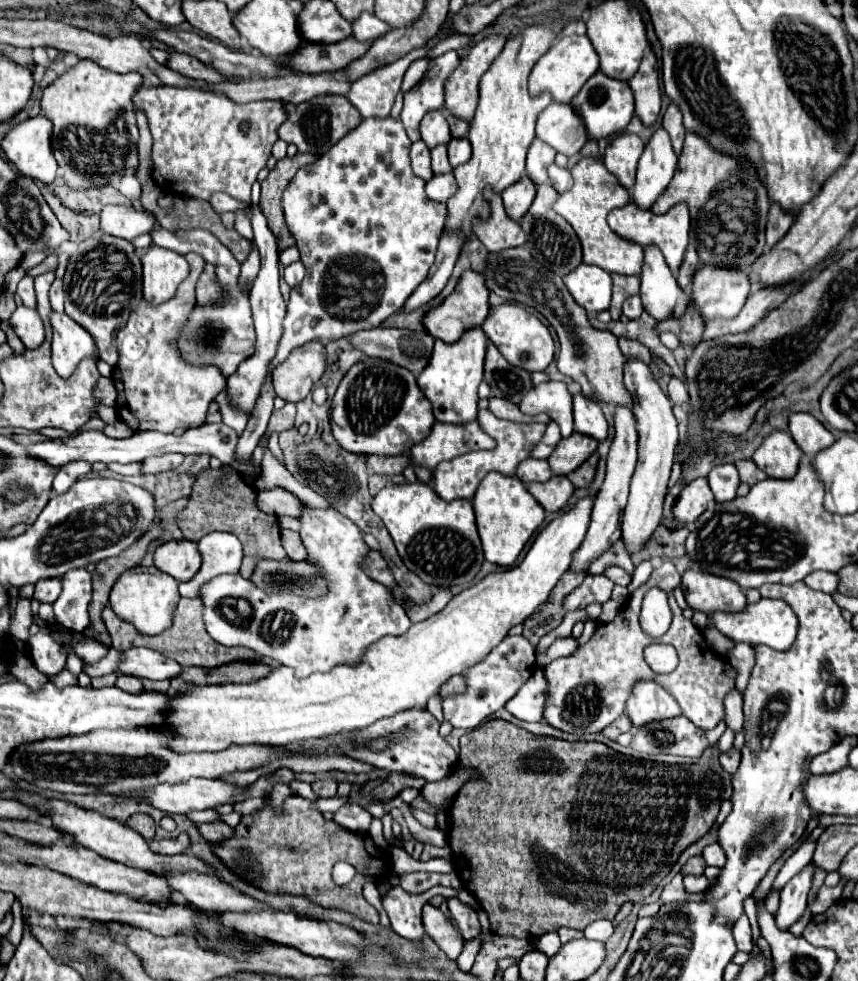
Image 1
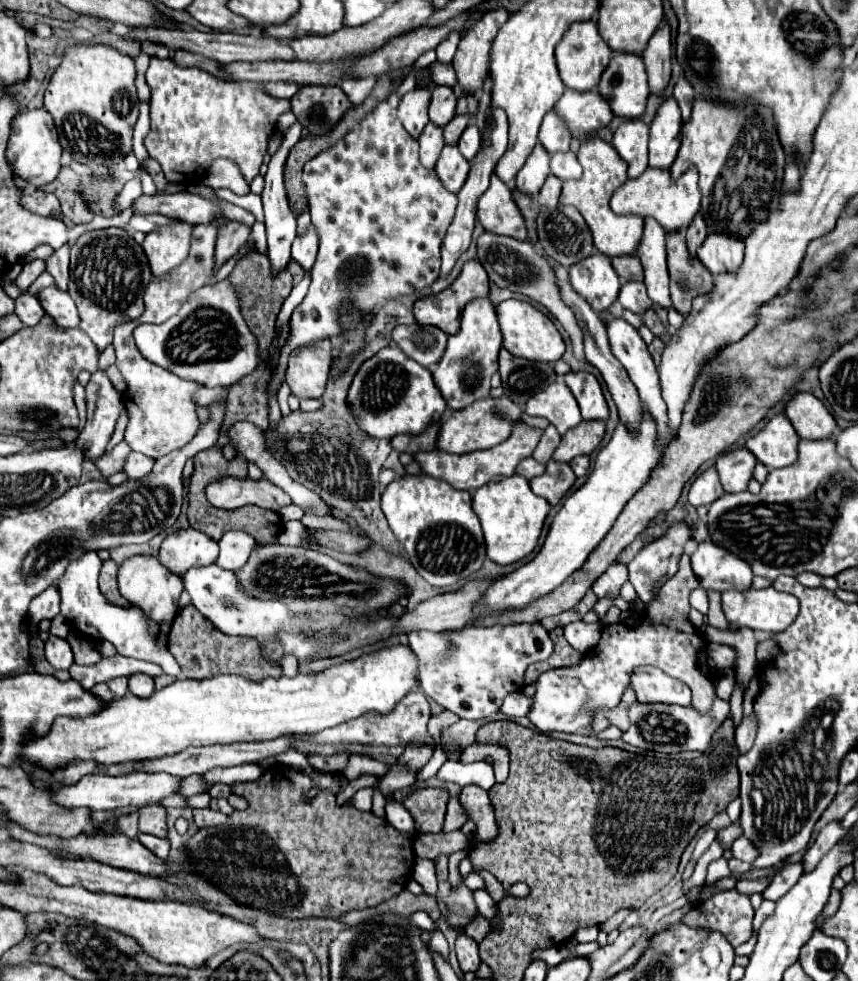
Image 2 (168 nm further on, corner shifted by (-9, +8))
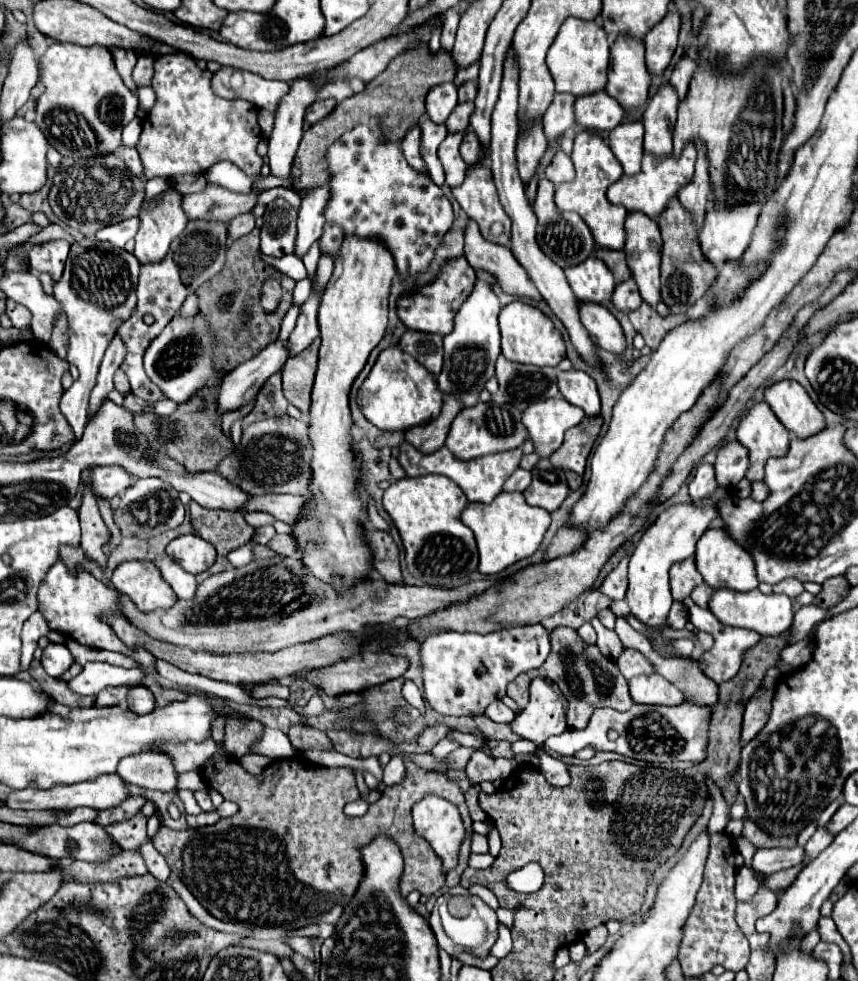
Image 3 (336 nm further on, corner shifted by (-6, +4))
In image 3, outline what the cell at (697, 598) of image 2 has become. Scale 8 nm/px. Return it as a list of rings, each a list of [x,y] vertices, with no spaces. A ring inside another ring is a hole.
[[[690,597],[684,599],[684,605],[686,605],[686,609],[688,609],[688,617],[690,617],[692,625],[694,625],[698,631],[708,631],[708,633],[714,637],[714,647],[700,657],[700,663],[702,663],[704,673],[706,673],[710,679],[714,679],[716,683],[722,683],[722,681],[732,679],[732,677],[738,673],[740,665],[742,665],[742,655],[748,651],[748,647],[754,647],[754,643],[758,643],[758,641],[762,639],[762,635],[758,635],[758,633],[754,633],[754,631],[750,631],[750,629],[726,627],[726,625],[722,625],[722,623],[712,615],[710,609],[698,607]]]

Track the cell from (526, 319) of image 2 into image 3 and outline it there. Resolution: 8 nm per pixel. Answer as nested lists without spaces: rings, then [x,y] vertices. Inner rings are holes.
[[[514,301],[500,311],[500,333],[502,333],[502,355],[516,363],[530,363],[536,367],[556,367],[564,357],[564,341],[560,331],[554,329],[552,321],[536,307]]]

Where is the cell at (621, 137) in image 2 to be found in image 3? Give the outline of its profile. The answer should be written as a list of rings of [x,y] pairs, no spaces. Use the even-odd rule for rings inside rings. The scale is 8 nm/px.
[[[638,121],[620,123],[610,133],[610,149],[620,161],[626,175],[640,173],[638,169],[642,167],[642,137],[644,127]]]

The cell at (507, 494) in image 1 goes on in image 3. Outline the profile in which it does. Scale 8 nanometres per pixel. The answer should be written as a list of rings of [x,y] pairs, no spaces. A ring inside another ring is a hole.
[[[502,491],[490,505],[468,503],[466,509],[462,511],[462,521],[474,531],[478,543],[478,553],[480,553],[478,571],[484,575],[492,575],[536,553],[550,525],[550,513],[544,511],[542,507],[530,507],[524,495],[518,491],[514,493]]]

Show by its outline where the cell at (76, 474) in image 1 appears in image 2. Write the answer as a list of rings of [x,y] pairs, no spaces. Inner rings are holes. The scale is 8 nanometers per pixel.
[[[109,345],[99,357],[99,369],[91,375],[91,381],[85,387],[85,393],[87,393],[85,395],[85,401],[87,401],[87,423],[81,429],[77,443],[87,447],[85,459],[89,459],[89,461],[93,461],[93,459],[97,459],[97,457],[101,457],[105,453],[105,447],[107,447],[107,443],[109,443],[109,439],[113,435],[113,429],[115,429],[115,421],[117,421],[117,417],[119,417],[119,413],[123,409],[123,397],[117,393],[117,389],[113,387],[111,379],[105,373],[105,369],[109,365],[113,365],[113,363],[115,363],[115,349],[113,349],[113,345]]]

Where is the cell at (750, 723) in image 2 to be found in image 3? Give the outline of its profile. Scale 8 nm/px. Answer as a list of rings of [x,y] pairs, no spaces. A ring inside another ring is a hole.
[[[772,689],[766,693],[756,693],[748,703],[744,711],[744,721],[742,721],[742,743],[746,745],[752,741],[760,729],[766,725],[766,715],[770,713],[770,703],[772,703]]]

